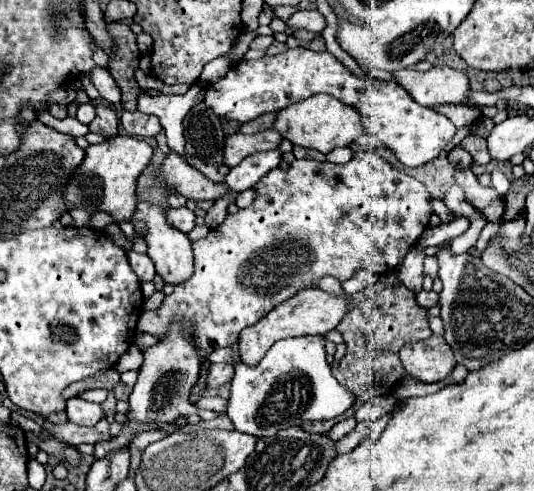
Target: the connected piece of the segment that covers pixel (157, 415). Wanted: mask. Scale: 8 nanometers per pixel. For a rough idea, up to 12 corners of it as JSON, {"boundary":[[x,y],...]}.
{"boundary":[[186,323],[144,351],[122,431],[94,459],[142,431],[196,415],[188,393],[200,353]]}

